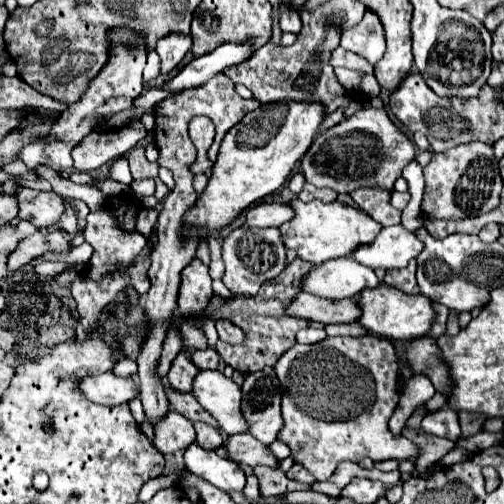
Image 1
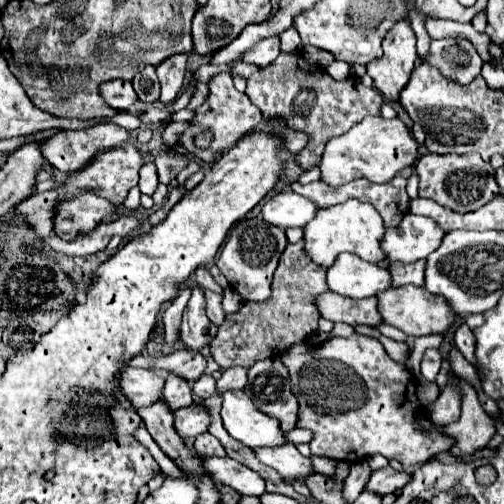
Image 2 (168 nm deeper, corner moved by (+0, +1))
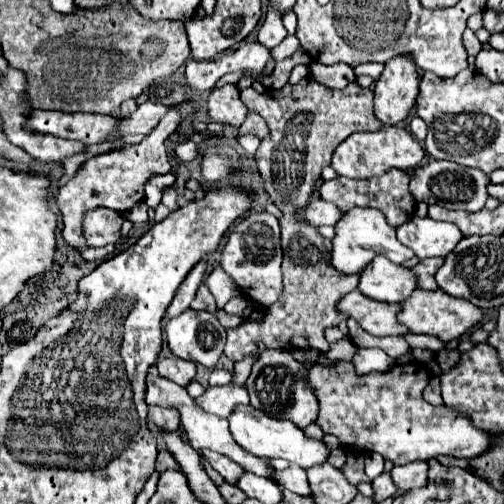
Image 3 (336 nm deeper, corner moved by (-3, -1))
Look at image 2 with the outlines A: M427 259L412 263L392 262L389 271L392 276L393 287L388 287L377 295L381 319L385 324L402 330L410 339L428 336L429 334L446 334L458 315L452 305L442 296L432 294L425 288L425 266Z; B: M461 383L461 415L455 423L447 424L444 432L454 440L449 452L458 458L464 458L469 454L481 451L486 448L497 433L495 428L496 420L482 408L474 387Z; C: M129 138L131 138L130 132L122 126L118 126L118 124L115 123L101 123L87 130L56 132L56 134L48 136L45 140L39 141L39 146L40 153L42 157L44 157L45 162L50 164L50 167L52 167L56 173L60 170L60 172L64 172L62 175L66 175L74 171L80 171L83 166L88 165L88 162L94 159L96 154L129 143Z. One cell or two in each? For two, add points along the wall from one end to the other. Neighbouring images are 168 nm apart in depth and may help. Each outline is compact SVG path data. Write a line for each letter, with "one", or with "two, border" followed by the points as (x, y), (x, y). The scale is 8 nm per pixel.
A: two, border (393, 287), (405, 284), (421, 285), (424, 287)
B: one
C: one

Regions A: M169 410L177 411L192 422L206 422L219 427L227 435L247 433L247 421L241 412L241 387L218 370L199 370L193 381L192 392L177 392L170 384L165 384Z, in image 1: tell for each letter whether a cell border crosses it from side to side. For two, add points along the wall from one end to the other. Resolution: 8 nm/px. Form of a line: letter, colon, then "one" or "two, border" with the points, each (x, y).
A: two, border (190, 392), (204, 409), (219, 426)

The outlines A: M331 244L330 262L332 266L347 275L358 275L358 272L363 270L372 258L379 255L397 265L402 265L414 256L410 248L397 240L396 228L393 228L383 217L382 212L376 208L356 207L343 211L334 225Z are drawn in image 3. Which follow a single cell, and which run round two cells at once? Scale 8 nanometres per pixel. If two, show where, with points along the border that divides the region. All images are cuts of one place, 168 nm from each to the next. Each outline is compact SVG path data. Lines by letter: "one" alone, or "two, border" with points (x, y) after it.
A: one

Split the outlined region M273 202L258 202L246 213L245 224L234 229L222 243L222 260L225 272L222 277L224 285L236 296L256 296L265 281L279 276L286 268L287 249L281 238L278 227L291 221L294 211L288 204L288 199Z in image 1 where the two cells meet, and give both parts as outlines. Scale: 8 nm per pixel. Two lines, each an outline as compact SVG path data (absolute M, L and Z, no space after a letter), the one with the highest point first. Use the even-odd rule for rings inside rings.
M275 198L273 202L258 202L256 206L251 207L246 213L245 225L247 227L258 228L278 228L280 225L291 221L294 217L294 211L288 204L288 199L278 201Z
M244 224L224 237L222 260L225 266L222 281L231 293L236 296L256 296L265 281L279 276L286 268L287 249L278 228L247 227Z

